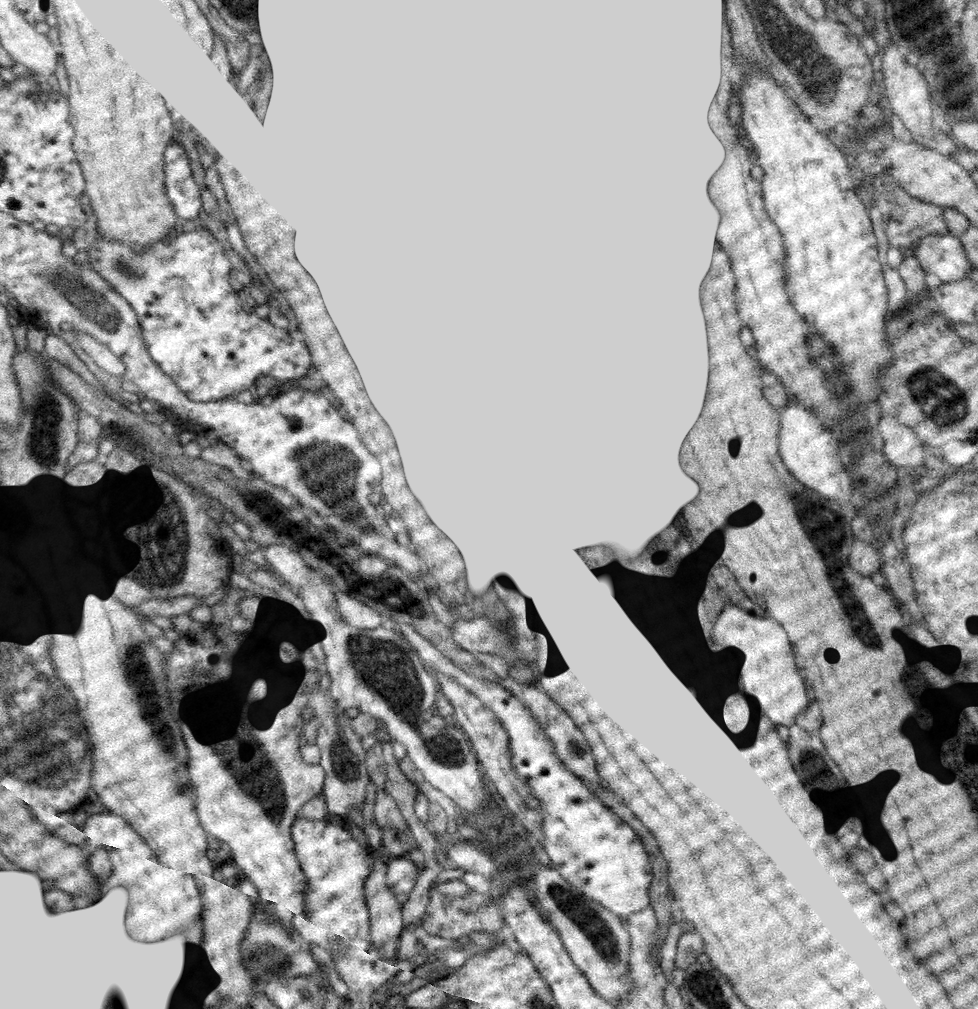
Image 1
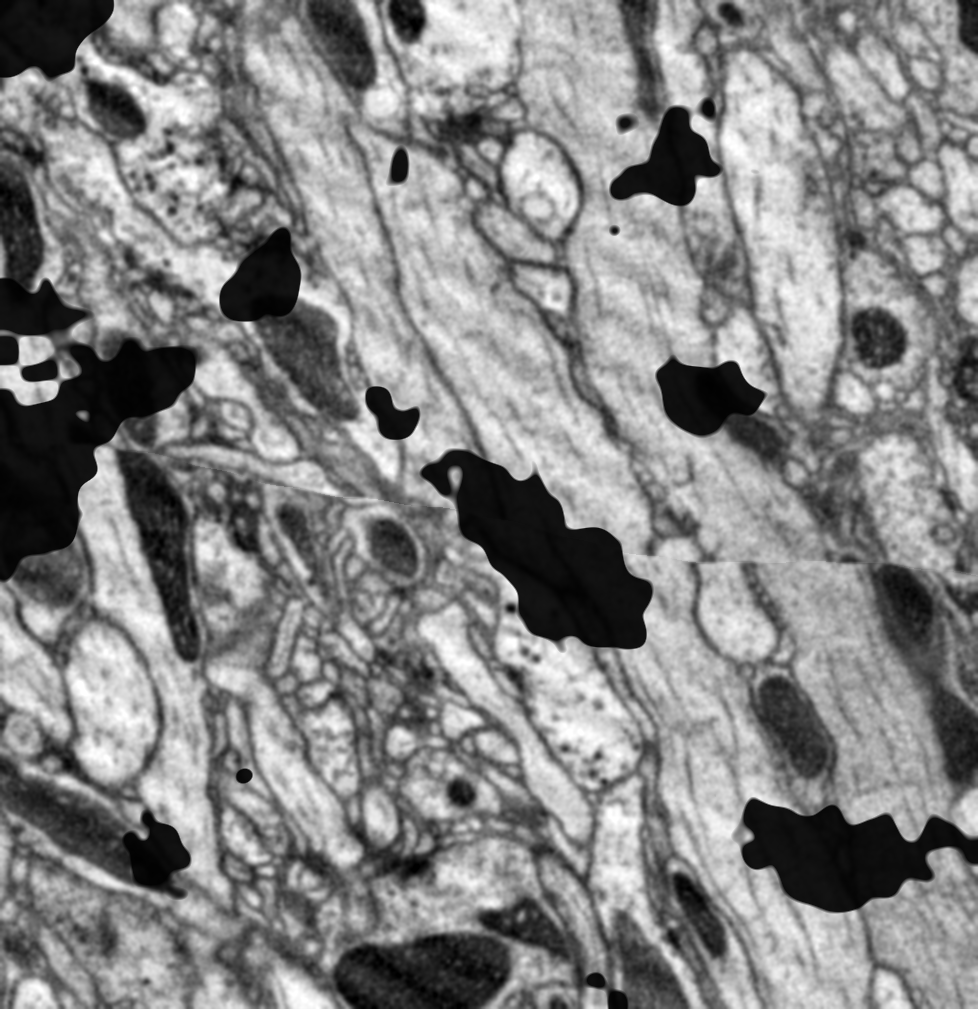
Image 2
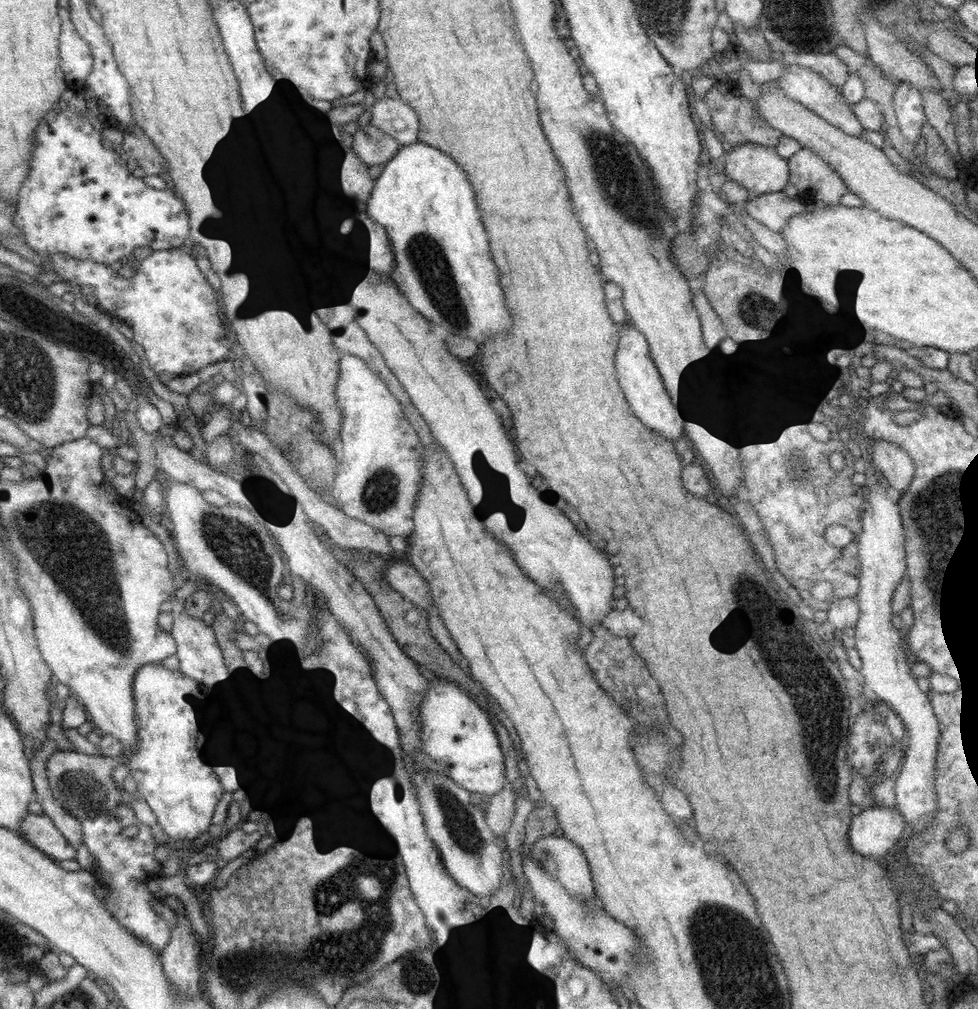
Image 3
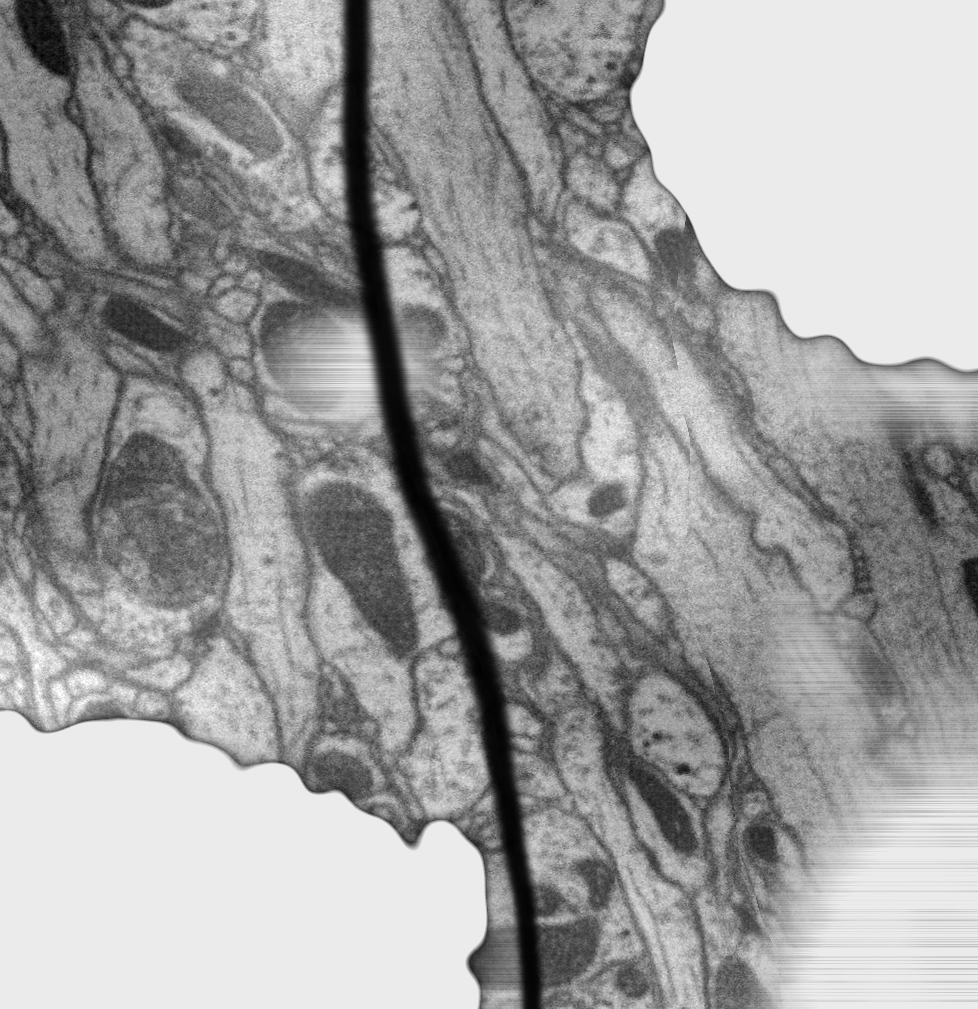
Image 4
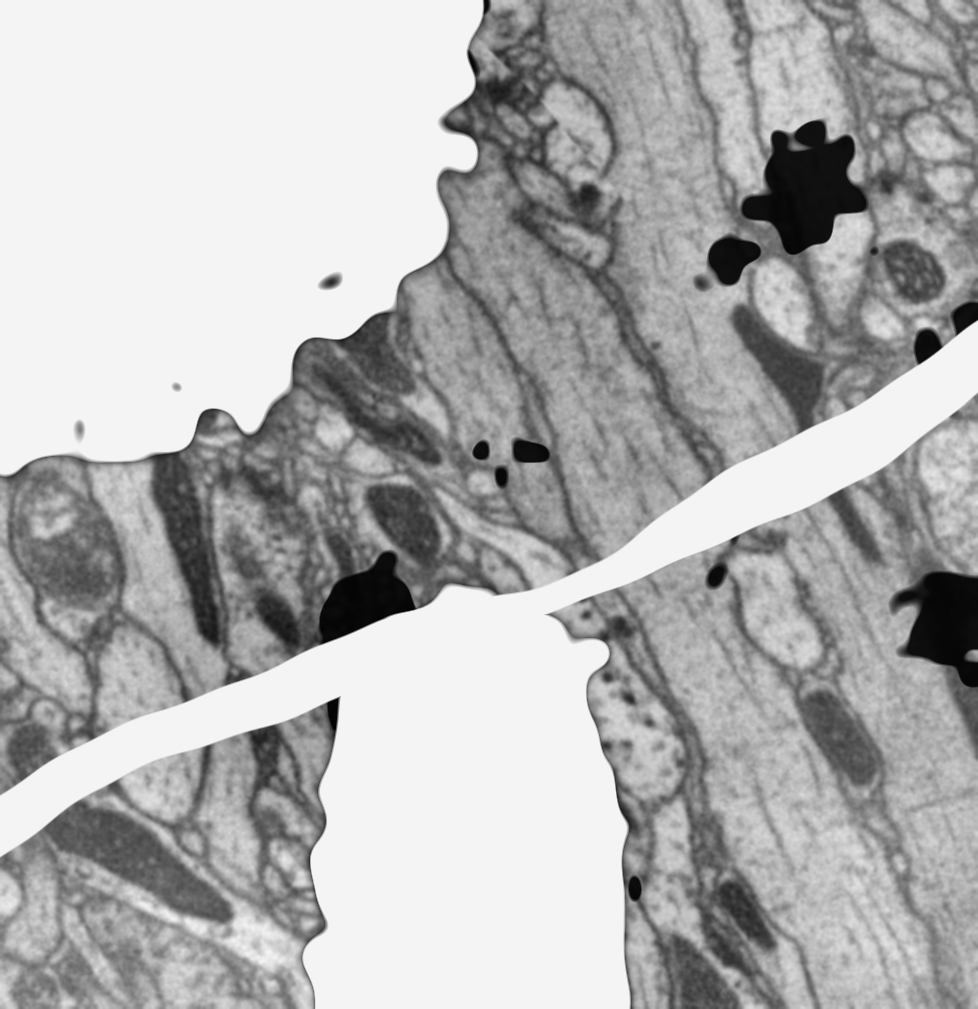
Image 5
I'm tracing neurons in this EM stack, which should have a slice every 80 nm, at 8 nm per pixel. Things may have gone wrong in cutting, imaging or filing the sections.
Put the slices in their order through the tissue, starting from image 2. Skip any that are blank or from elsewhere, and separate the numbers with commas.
2, 5, 1, 4, 3

